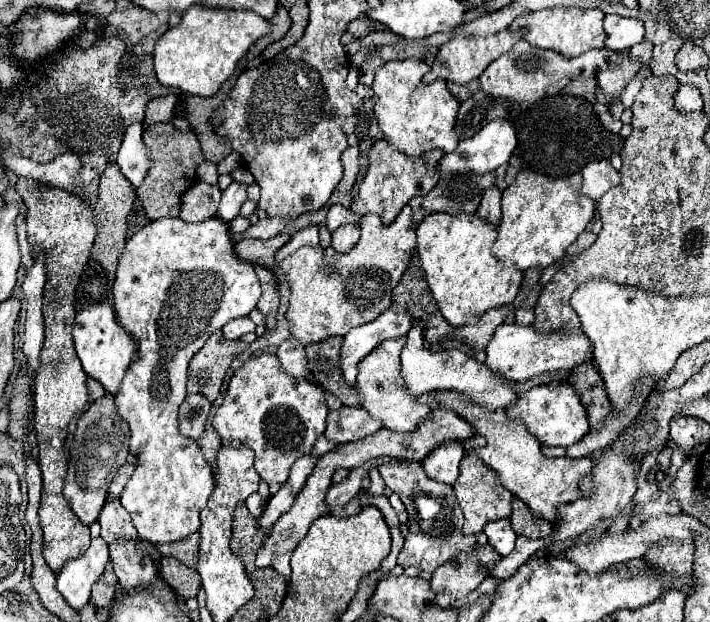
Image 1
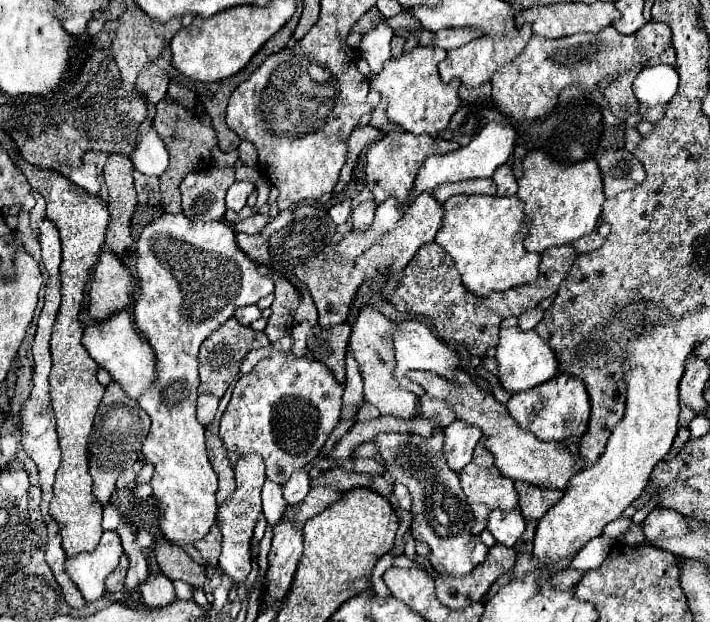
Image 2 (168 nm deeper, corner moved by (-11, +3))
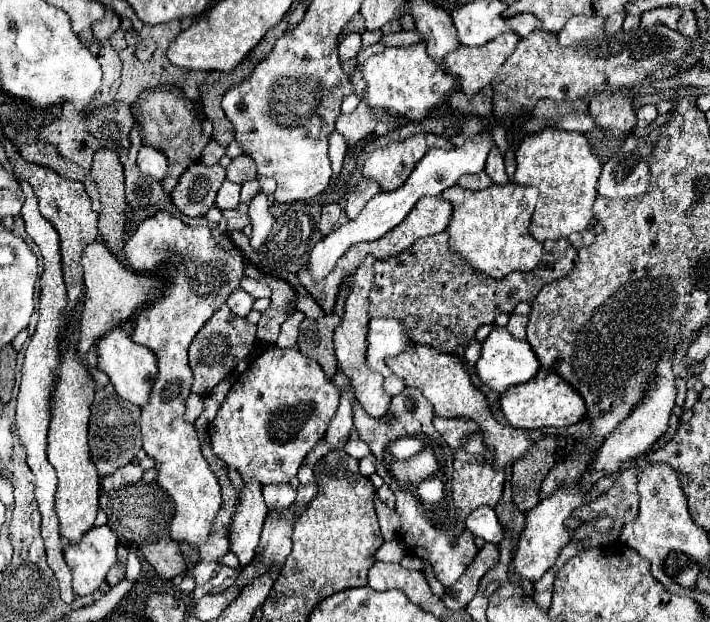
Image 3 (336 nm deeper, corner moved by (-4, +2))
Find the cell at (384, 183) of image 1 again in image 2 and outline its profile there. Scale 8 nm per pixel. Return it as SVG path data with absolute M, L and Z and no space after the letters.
M406 131L386 133L380 141L376 141L368 149L368 155L366 155L366 183L368 183L368 189L372 191L376 205L386 201L388 197L394 197L398 205L404 205L414 189L414 179L418 175L418 169L426 161L426 157L434 153L450 153L450 151L456 151L458 147L460 145L454 141L434 139L428 135L414 135Z

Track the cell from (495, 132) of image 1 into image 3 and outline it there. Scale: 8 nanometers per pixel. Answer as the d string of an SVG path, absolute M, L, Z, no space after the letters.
M477 134L473 138L469 138L461 148L453 148L453 150L429 150L415 166L415 170L411 172L411 176L407 178L407 182L391 192L379 192L377 196L373 196L367 206L361 210L361 214L355 220L349 220L347 224L341 224L337 230L333 230L331 234L327 234L325 238L321 238L309 256L309 272L315 280L323 280L333 266L337 264L337 260L357 242L369 242L369 240L377 240L383 234L387 234L389 230L393 230L397 224L403 222L403 218L411 212L411 208L417 204L419 198L423 196L439 196L443 190L451 188L453 184L457 184L457 180L463 174L477 174L485 168L485 160L487 154L493 146L493 138L489 134Z

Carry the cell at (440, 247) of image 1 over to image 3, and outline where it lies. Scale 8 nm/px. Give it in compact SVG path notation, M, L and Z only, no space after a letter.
M509 182L505 186L491 184L477 192L463 186L451 186L441 196L453 204L453 218L447 226L449 244L453 252L463 256L475 270L499 280L515 270L529 272L537 266L543 256L543 246L529 234L531 214L539 196L535 186Z

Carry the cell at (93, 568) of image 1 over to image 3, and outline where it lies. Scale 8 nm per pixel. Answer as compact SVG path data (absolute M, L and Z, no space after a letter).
M93 526L81 542L65 544L65 562L73 572L75 594L93 594L117 562L117 536L109 526Z

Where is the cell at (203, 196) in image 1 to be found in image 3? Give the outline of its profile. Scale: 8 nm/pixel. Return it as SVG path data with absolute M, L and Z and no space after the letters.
M197 162L181 174L171 192L171 200L183 214L203 216L215 204L215 194L223 180L225 168L221 164L205 166Z

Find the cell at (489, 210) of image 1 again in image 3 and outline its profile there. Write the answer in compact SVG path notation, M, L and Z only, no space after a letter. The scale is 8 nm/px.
M493 144L493 150L487 156L487 166L485 172L489 174L489 178L493 180L493 184L505 184L509 182L507 174L505 174L505 164L503 164L503 156L499 152L499 148Z

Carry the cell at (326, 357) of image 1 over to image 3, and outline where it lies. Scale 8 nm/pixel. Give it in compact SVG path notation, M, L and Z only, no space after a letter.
M331 312L319 320L305 318L299 326L299 350L305 356L317 360L329 378L337 372L337 360L333 352L333 330L339 320L341 318L335 312Z

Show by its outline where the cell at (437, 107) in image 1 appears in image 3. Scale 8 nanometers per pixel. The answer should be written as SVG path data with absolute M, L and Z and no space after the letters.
M413 44L407 48L385 48L381 54L375 54L371 58L367 58L361 66L363 76L367 80L367 102L373 108L387 108L393 112L399 112L403 116L407 116L409 120L423 120L431 108L435 108L437 104L441 104L449 90L453 90L453 76L445 74L445 70L441 70L441 66L437 66L429 54L425 52L425 44Z

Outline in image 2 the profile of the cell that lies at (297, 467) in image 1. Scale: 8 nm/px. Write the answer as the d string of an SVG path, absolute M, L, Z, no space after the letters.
M296 469L288 483L284 485L284 499L288 505L296 505L304 501L310 491L310 475L304 469Z

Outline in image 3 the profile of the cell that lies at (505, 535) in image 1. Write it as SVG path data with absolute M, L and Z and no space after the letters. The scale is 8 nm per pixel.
M485 504L465 516L465 526L469 532L481 536L485 542L499 544L503 540L503 528L495 516L495 510Z

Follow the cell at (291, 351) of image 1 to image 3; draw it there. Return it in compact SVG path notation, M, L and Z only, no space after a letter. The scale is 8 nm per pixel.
M295 310L295 312L283 322L281 332L279 332L277 346L281 346L281 348L291 348L291 346L297 342L297 328L299 328L299 324L301 324L303 318L305 318L305 316L303 316L299 310Z

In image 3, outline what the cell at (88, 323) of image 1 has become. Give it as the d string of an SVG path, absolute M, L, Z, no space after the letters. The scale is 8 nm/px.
M121 328L111 330L107 336L103 336L99 340L97 354L99 354L99 370L103 370L111 378L115 392L123 400L129 400L135 406L143 406L149 400L151 386L157 378L157 358L155 358L155 354L145 346L137 346Z

